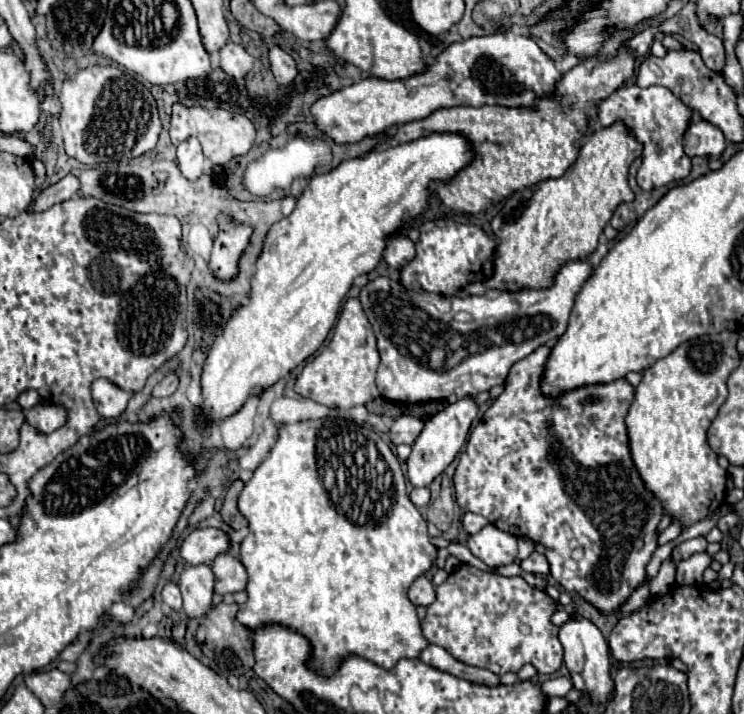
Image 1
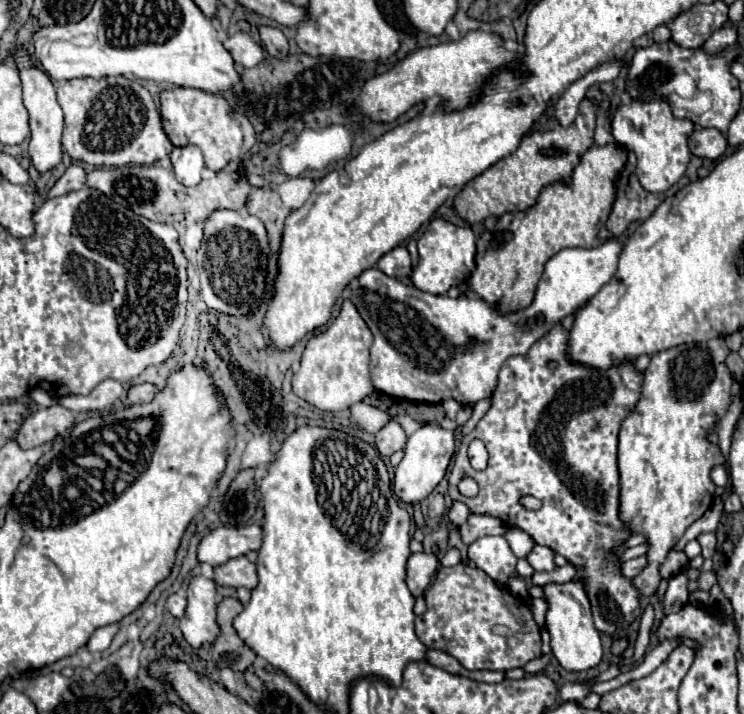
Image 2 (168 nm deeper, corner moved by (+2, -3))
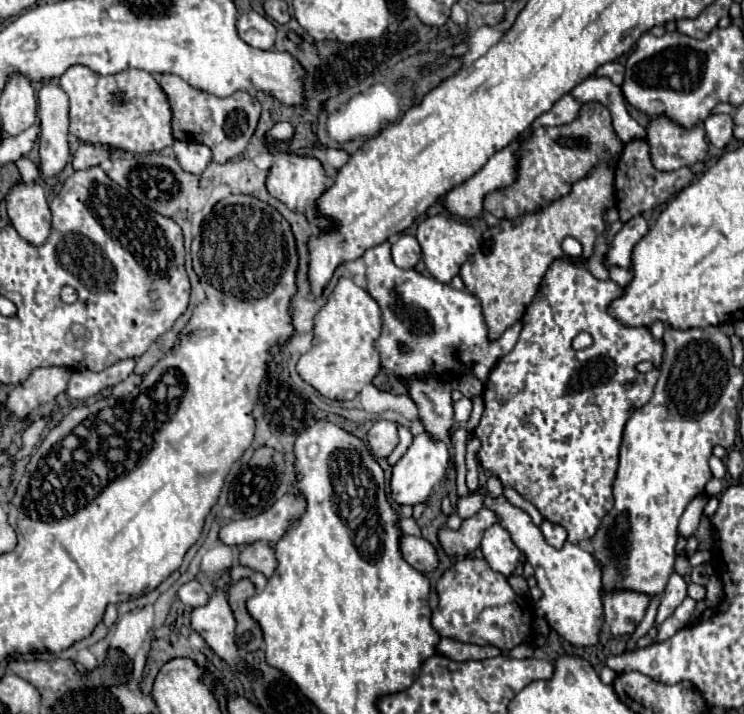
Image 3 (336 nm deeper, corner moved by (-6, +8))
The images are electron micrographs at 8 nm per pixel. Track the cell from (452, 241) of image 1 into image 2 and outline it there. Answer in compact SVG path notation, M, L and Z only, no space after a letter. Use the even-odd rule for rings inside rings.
M434 218L426 232L418 238L418 254L420 262L412 272L412 284L430 294L446 294L452 286L466 282L472 274L476 236L470 228L460 228L442 218Z

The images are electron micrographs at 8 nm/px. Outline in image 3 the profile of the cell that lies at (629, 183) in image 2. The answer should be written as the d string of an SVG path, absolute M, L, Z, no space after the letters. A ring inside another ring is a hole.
M634 139L626 143L616 163L616 179L614 179L614 195L616 195L616 209L620 213L620 221L626 223L636 215L666 203L670 197L674 197L680 189L684 189L692 181L694 181L694 173L688 167L670 171L670 173L656 171L650 163L650 147L644 139Z

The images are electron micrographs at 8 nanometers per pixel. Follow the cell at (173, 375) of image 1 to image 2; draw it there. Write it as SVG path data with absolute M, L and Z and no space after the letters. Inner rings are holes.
M136 384L136 386L128 388L124 404L132 406L132 404L138 404L138 402L148 402L148 400L152 400L154 394L156 394L156 388L152 384Z

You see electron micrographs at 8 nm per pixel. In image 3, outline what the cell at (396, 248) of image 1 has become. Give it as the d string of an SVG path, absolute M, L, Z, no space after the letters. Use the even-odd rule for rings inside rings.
M398 235L394 241L392 241L392 259L398 267L402 269L412 269L418 259L422 257L422 251L420 251L420 245L416 241L416 237L412 235Z

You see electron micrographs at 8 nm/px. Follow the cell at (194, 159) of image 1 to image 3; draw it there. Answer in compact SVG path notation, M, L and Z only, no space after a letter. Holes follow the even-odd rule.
M176 141L174 143L174 153L176 153L176 159L178 159L180 167L188 173L194 173L194 175L200 175L212 159L212 151L202 143Z

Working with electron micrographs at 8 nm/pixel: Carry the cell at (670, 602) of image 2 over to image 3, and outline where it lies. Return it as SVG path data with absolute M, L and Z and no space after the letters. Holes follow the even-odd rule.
M672 573L670 581L664 589L664 599L658 607L658 615L656 615L656 623L662 623L666 617L670 617L674 613L674 609L686 599L686 581L678 575Z

